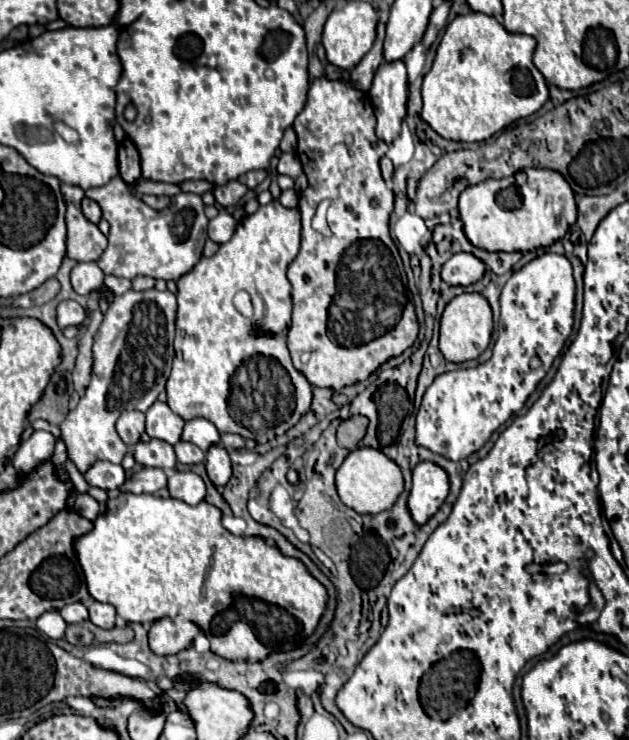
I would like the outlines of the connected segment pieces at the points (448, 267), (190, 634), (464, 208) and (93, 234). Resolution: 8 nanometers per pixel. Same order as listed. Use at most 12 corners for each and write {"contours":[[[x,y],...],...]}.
{"contours":[[[473,254],[451,256],[441,268],[449,286],[481,280],[485,264]],[[185,616],[151,624],[149,646],[159,656],[189,648],[201,628]],[[526,168],[467,186],[469,242],[529,252],[561,240],[577,218],[567,180]],[[67,204],[67,256],[97,262],[107,238],[81,208]]]}

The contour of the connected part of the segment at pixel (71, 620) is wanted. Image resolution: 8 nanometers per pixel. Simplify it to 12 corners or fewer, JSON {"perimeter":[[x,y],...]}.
{"perimeter":[[81,602],[59,610],[67,624],[87,620],[87,608]]}

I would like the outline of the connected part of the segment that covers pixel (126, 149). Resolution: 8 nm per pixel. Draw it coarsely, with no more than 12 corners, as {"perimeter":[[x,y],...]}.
{"perimeter":[[131,140],[119,146],[119,174],[127,184],[141,178]]}

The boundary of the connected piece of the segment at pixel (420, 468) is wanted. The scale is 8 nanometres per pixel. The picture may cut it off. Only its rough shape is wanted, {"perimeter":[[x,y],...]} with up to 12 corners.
{"perimeter":[[433,462],[413,470],[407,508],[427,524],[449,494],[449,478]]}

